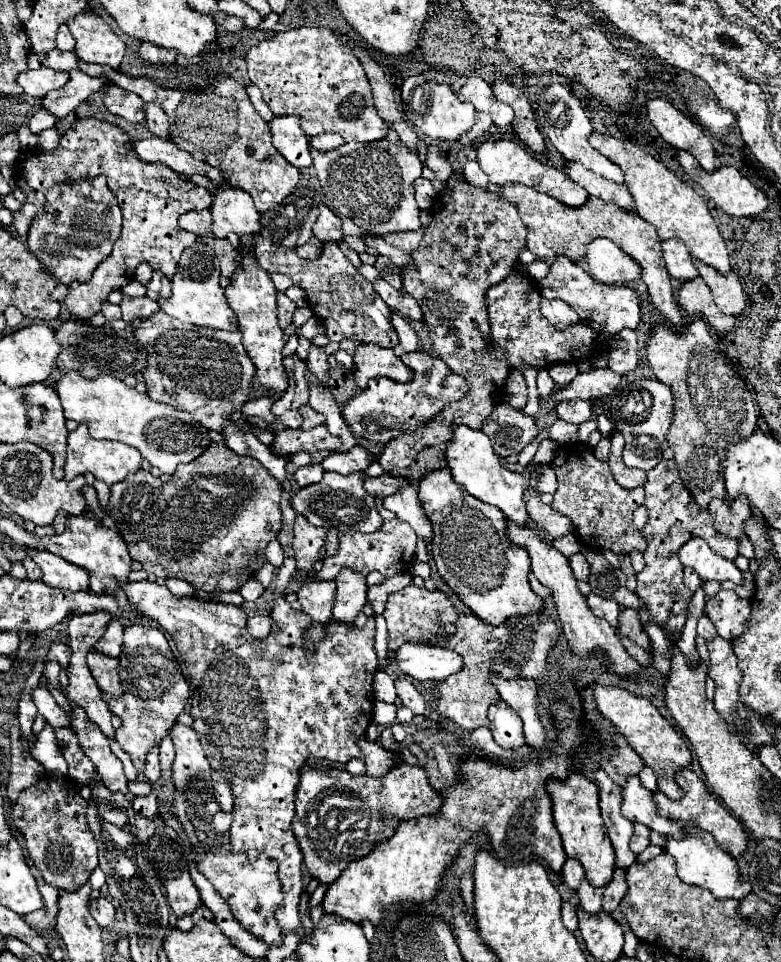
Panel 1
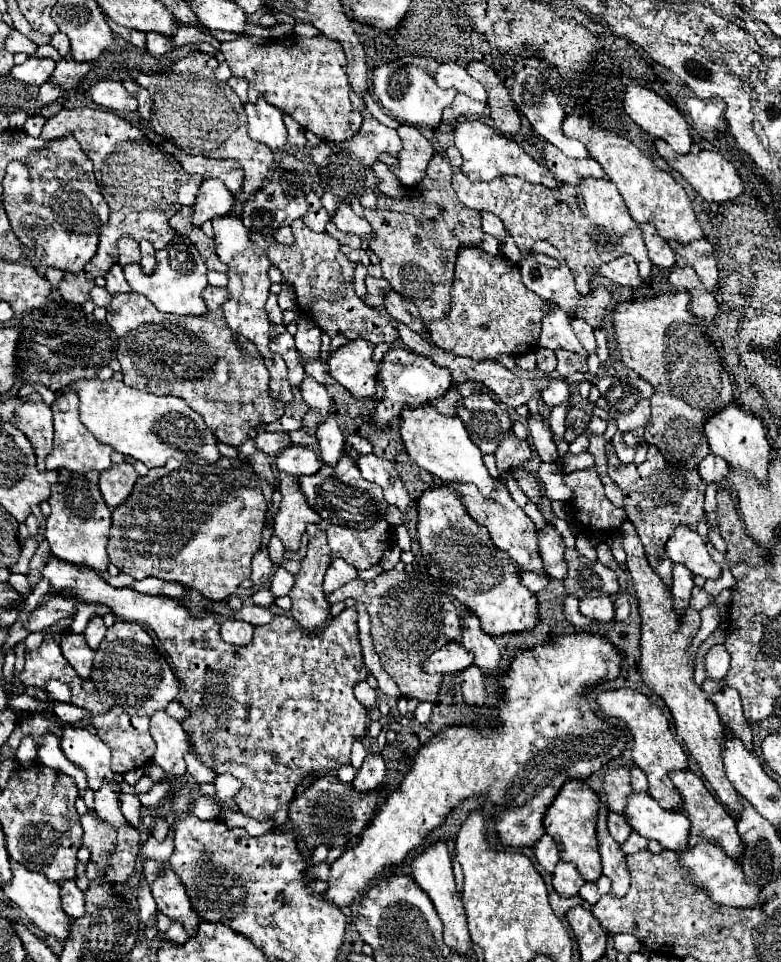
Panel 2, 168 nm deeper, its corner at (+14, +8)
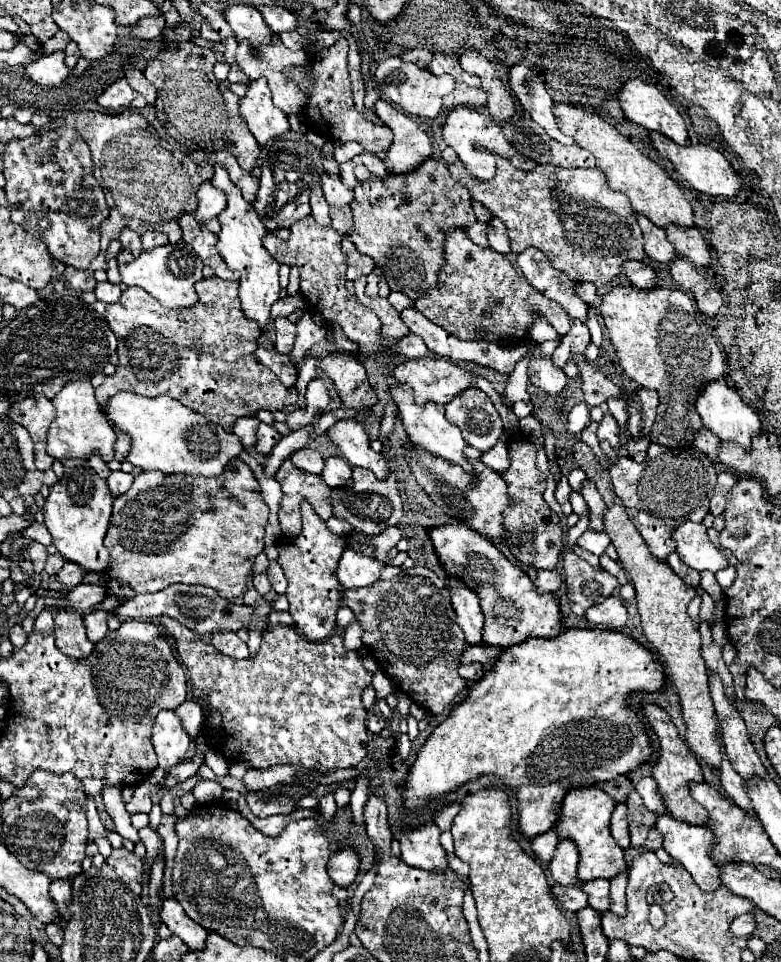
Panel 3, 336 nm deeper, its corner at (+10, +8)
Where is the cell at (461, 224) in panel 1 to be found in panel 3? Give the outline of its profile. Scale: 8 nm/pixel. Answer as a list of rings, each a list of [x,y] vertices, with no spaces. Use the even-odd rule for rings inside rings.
[[[427,159],[411,173],[371,177],[371,181],[359,183],[353,193],[355,229],[351,241],[383,269],[391,291],[405,293],[411,301],[439,285],[447,233],[477,221],[467,189],[451,179],[443,159]]]

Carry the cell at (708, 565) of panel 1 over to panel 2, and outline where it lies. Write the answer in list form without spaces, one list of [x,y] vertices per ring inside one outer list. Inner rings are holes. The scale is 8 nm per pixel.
[[[687,525],[675,527],[673,535],[665,543],[665,553],[673,563],[683,563],[693,575],[705,579],[717,579],[721,575],[721,567],[709,557],[699,533]]]

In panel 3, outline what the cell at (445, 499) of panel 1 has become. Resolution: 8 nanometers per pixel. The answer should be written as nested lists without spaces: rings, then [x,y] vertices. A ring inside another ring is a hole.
[[[461,523],[433,527],[429,537],[447,575],[457,577],[477,593],[485,615],[483,643],[511,647],[531,637],[555,637],[561,633],[561,613],[553,595],[539,595],[527,573],[499,553],[487,537]]]

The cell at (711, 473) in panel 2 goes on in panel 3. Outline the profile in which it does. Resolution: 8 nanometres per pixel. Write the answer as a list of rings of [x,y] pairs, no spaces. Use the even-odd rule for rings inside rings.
[[[701,429],[701,433],[699,433],[697,439],[695,439],[697,449],[703,451],[713,463],[719,461],[719,443],[721,443],[721,441],[717,441],[717,437],[715,437],[711,431],[707,431],[707,429]]]

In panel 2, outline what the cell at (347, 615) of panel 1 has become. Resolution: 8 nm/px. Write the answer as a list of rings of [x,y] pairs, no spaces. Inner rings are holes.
[[[333,559],[329,569],[327,569],[327,575],[325,575],[325,583],[323,583],[323,589],[325,589],[325,595],[333,593],[335,589],[339,589],[341,585],[349,583],[357,579],[357,569],[351,567],[349,563],[341,561],[341,559]]]

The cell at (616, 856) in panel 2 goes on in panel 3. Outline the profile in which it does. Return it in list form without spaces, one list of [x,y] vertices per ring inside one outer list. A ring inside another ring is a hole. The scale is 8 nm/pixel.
[[[627,871],[619,873],[619,877],[611,879],[611,907],[613,913],[625,913],[625,887],[627,887]]]

